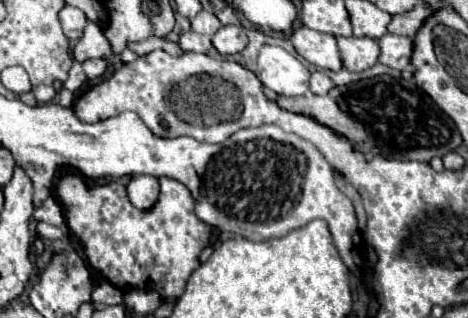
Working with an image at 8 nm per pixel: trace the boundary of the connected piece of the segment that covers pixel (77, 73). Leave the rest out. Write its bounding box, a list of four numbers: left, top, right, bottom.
[64,61,86,92]

